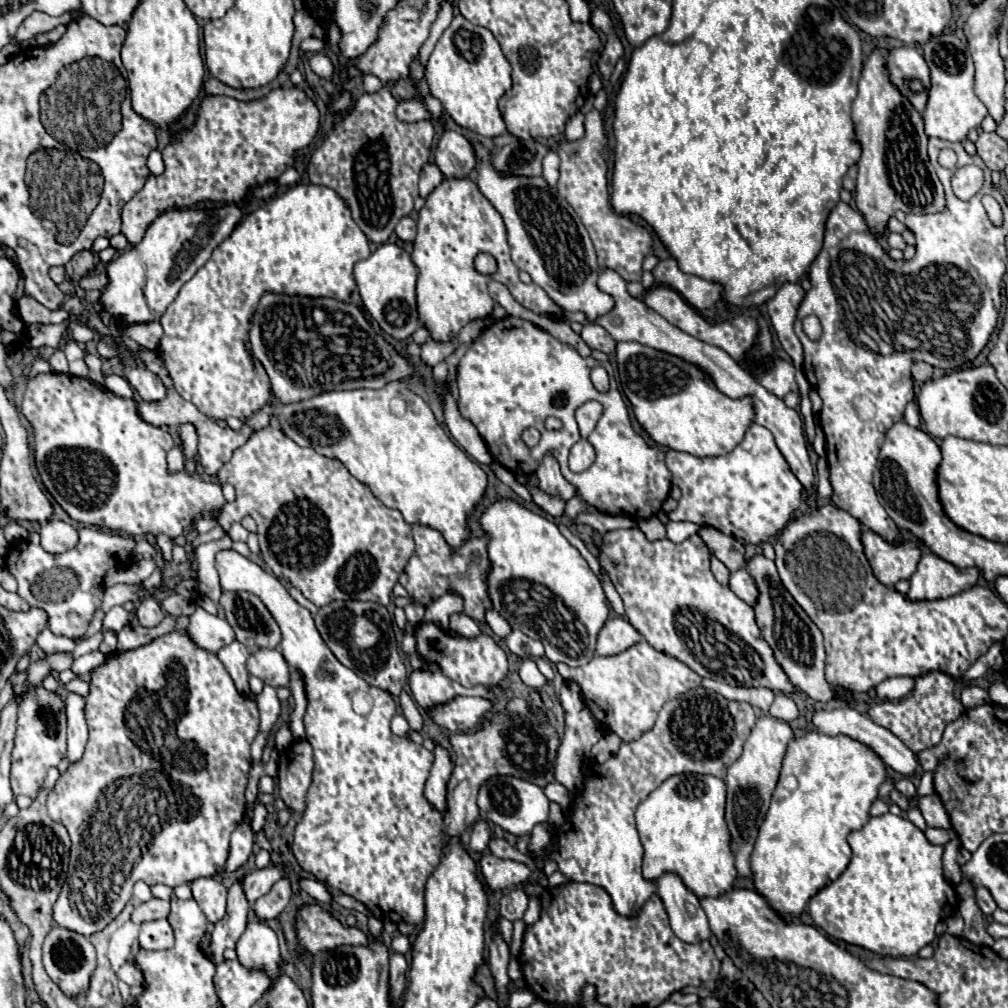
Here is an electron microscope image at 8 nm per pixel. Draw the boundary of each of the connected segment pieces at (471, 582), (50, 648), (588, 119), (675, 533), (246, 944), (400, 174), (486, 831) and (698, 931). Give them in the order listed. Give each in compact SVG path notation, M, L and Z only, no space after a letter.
M414 524L412 532L414 532L416 550L400 576L400 584L406 588L408 598L396 600L396 606L406 606L412 602L420 604L420 606L428 606L430 600L434 602L448 592L456 592L464 600L462 614L470 616L478 624L484 624L486 622L484 614L486 614L486 610L492 608L492 602L488 596L488 582L486 582L486 576L490 570L490 558L488 558L488 550L486 550L488 536L470 538L470 540L462 542L460 548L452 548L446 544L442 534L436 532L434 528Z
M48 627L44 629L42 634L38 635L36 643L44 652L58 652L58 650L70 652L70 650L74 650L74 646L76 646L76 640L74 640L74 638L56 636L56 634L50 632Z
M598 110L588 112L585 115L584 123L585 136L580 142L564 140L556 150L562 160L558 192L574 208L574 212L586 226L590 238L594 242L596 254L598 254L598 264L616 270L626 282L640 282L642 260L652 250L652 236L646 228L642 228L640 224L634 224L628 216L616 214L612 210L610 194L608 194L608 180L606 180L608 166L606 166L604 158L600 156L600 152L606 144L606 134L604 134L604 124L602 124L600 112Z
M668 522L666 524L666 538L672 542L684 542L688 536L698 532L698 524L694 522Z
M256 920L246 926L246 932L240 936L236 944L238 962L248 970L262 970L272 980L272 986L276 980L284 974L280 968L280 950L278 950L278 938L274 930Z
M388 82L388 86L376 94L364 94L362 98L358 98L354 102L354 108L336 122L334 130L328 134L324 144L312 154L308 164L310 182L332 188L346 202L354 222L360 226L366 238L374 244L388 242L398 220L412 212L414 200L418 196L418 178L422 166L430 160L430 146L434 138L434 128L430 120L416 124L404 124L396 120L398 100L392 96L390 88L392 82Z
M478 820L472 828L472 836L470 836L470 848L474 852L484 852L488 848L490 842L490 826L488 820Z
M664 874L658 880L658 896L670 916L670 926L684 942L696 944L710 940L712 930L696 894L692 894L676 874Z

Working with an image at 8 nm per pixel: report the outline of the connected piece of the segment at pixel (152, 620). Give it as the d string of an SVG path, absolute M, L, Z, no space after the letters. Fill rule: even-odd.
M146 596L140 600L140 604L136 606L136 618L142 626L152 628L156 624L162 622L164 618L164 610L160 608L160 602L154 596Z

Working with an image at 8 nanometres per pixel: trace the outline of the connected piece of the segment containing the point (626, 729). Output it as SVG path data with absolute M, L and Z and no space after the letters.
M646 640L616 656L596 656L586 666L568 668L566 664L558 664L558 672L564 680L574 680L580 686L582 700L594 720L618 734L622 742L634 742L644 732L652 730L658 712L668 700L698 688L702 682L702 678L684 662L658 652Z

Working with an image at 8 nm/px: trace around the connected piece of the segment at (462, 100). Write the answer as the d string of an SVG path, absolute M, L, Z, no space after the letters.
M456 14L430 54L424 74L430 94L442 102L448 118L452 118L460 128L482 138L494 138L498 134L506 134L498 100L512 86L510 72L512 66L504 60L500 44L496 44L492 32Z

